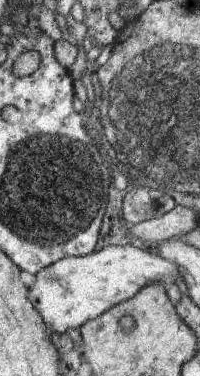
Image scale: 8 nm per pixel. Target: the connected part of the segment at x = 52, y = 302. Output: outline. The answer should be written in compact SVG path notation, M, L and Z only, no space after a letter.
M122 242L108 245L85 257L65 256L52 266L35 273L29 291L29 301L41 313L49 332L63 334L81 328L112 307L134 298L151 283L168 287L181 275L180 265L161 256L153 247L139 249Z

